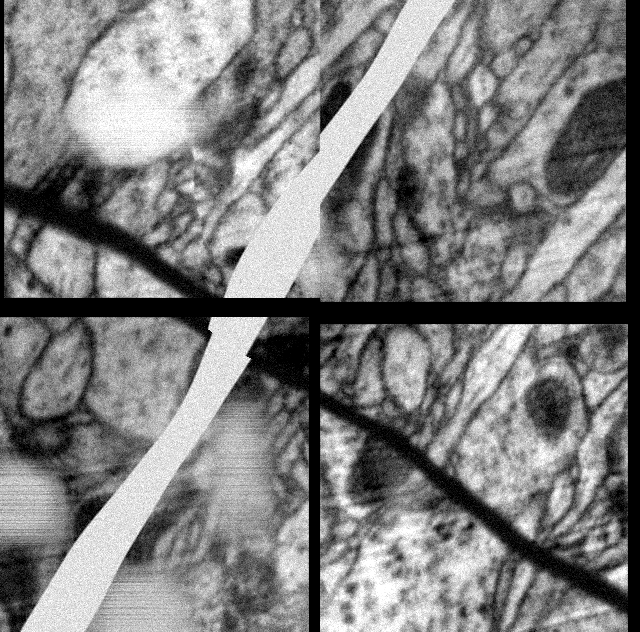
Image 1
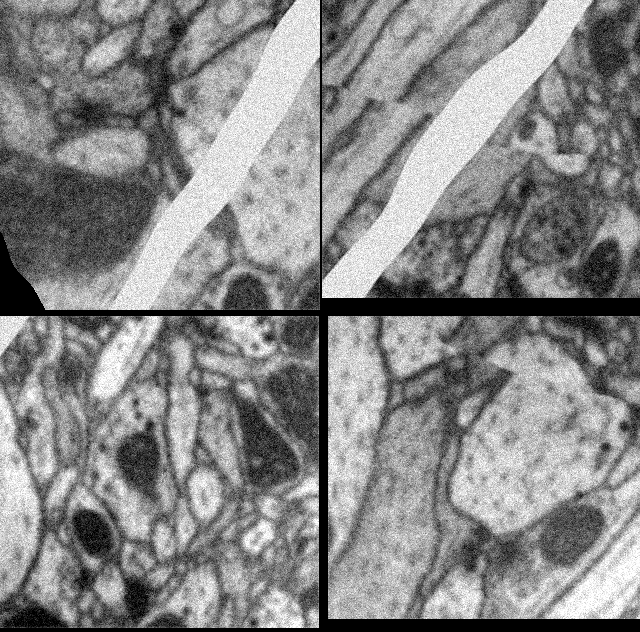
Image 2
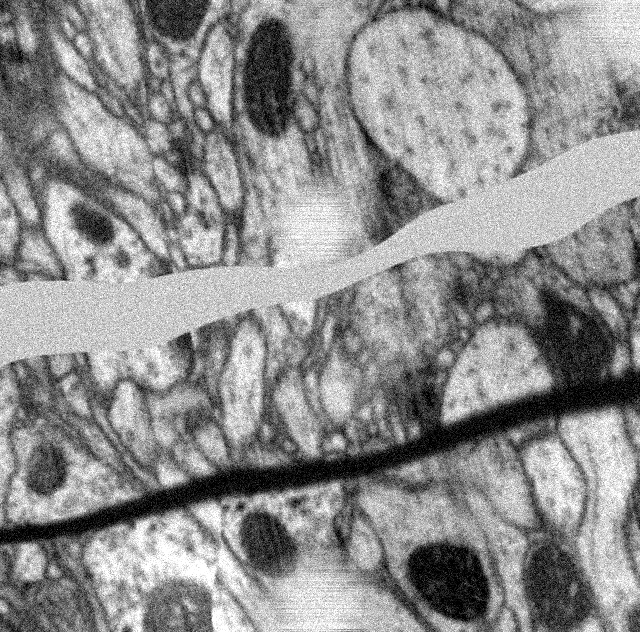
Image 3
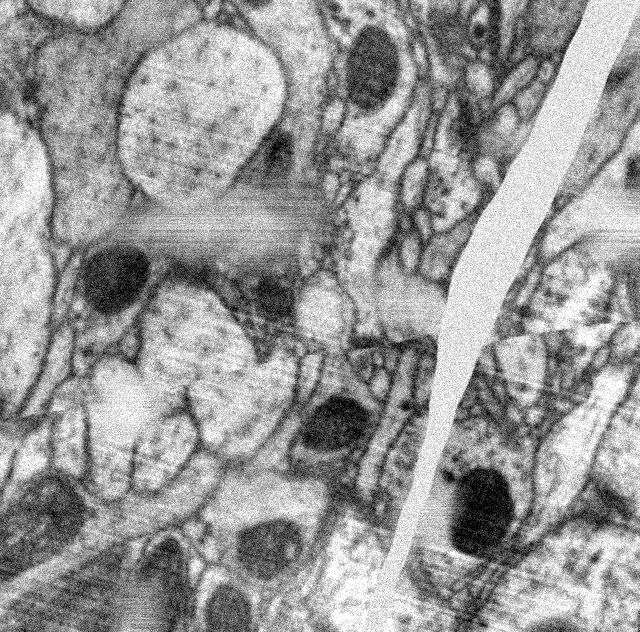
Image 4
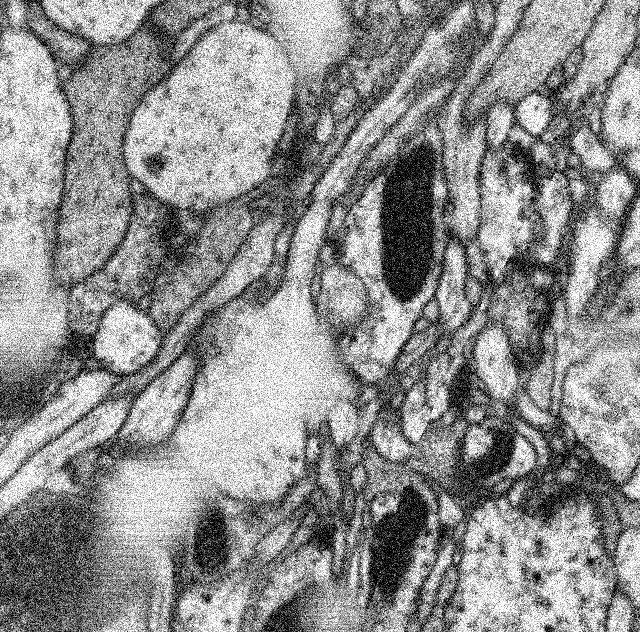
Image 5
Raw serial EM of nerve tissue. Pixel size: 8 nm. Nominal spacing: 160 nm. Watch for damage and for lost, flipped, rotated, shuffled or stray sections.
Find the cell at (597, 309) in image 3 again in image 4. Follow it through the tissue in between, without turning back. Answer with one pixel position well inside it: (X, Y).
(68, 280)

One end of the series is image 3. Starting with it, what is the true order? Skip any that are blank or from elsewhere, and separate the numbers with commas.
3, 4, 1, 5, 2

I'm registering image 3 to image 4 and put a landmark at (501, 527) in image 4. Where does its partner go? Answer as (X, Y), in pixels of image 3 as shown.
(239, 547)

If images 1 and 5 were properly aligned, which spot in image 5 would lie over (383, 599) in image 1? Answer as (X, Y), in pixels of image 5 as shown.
(491, 600)

